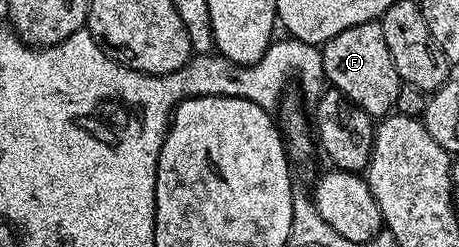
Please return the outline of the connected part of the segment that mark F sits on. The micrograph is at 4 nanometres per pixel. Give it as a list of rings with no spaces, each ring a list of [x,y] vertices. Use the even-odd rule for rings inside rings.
[[[381,21],[356,24],[352,28],[344,28],[340,36],[332,36],[321,47],[322,67],[326,73],[326,82],[333,89],[340,91],[353,106],[359,106],[375,120],[381,120],[395,109],[397,96],[403,88],[403,81],[396,72],[396,64],[392,64],[392,52],[388,52],[388,44],[384,44],[384,28]]]

